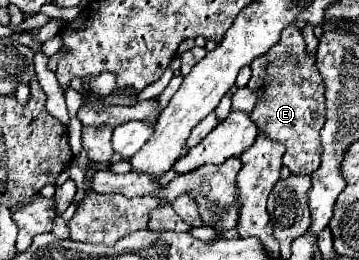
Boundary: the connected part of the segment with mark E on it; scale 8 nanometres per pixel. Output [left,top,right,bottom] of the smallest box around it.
[249,24,325,174]

